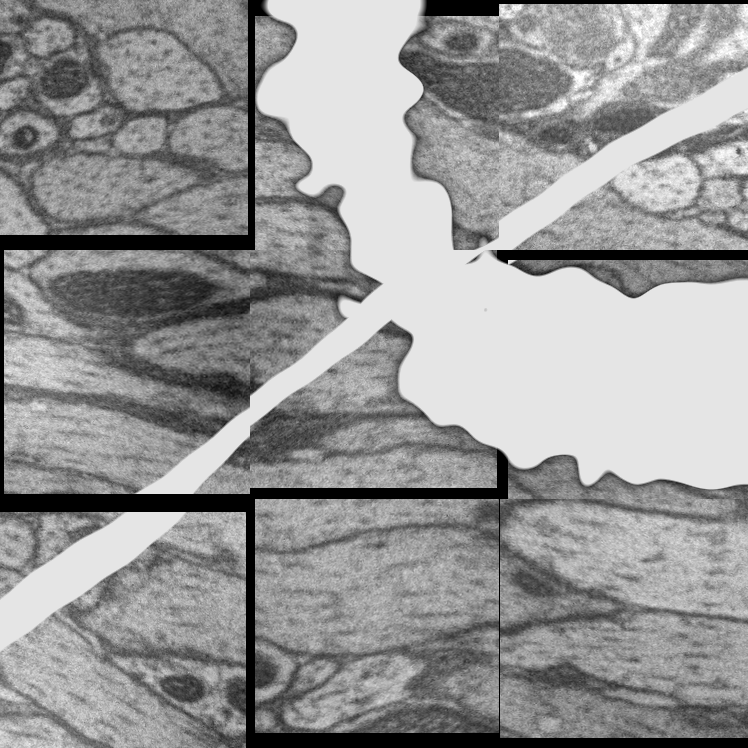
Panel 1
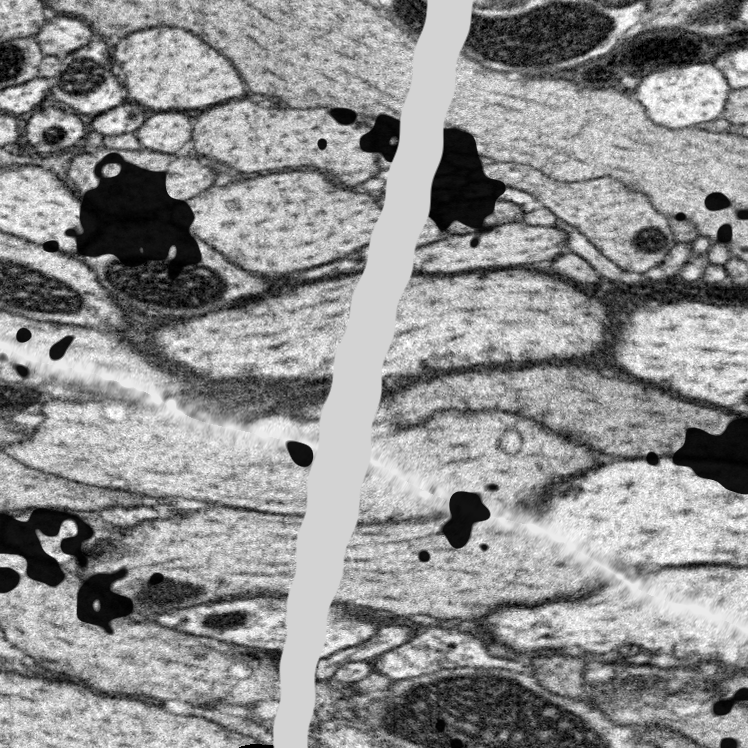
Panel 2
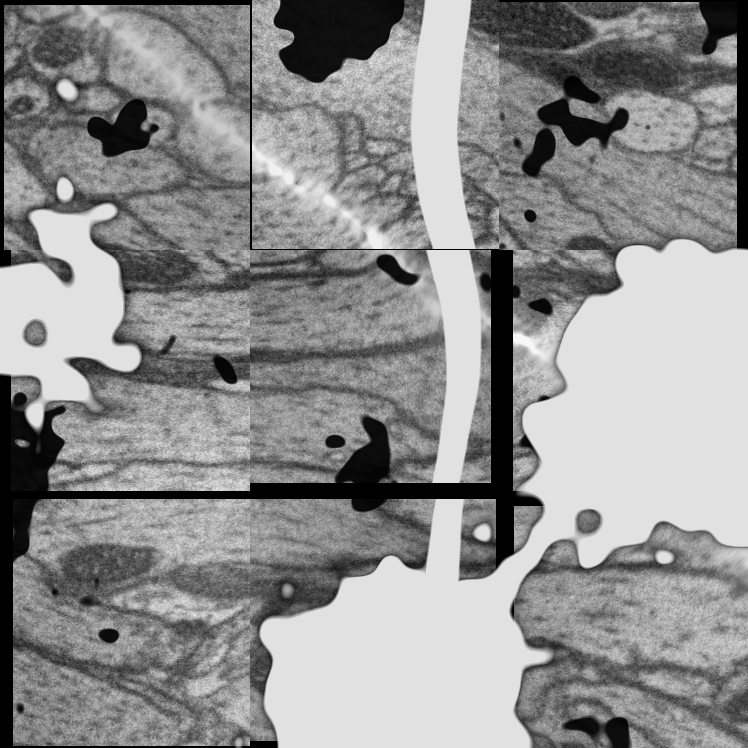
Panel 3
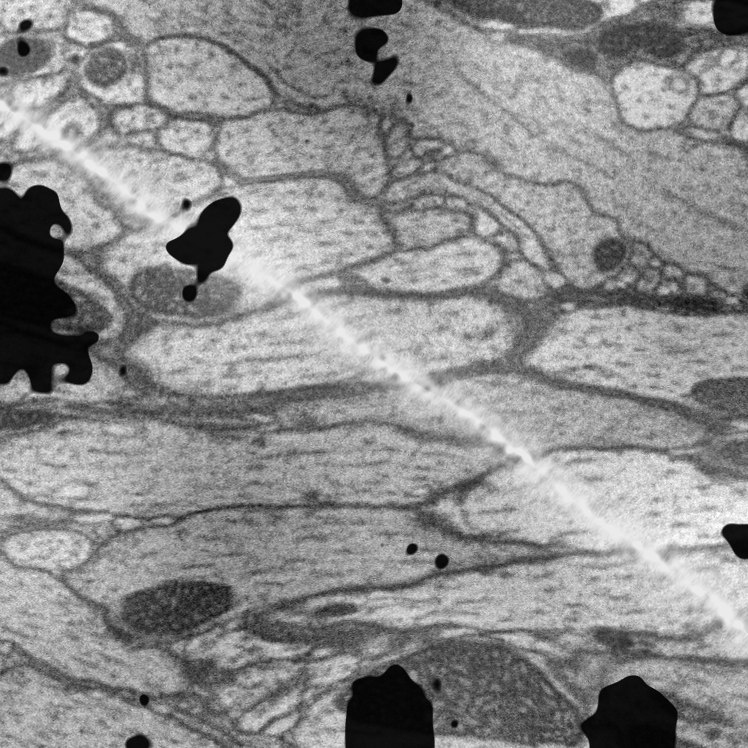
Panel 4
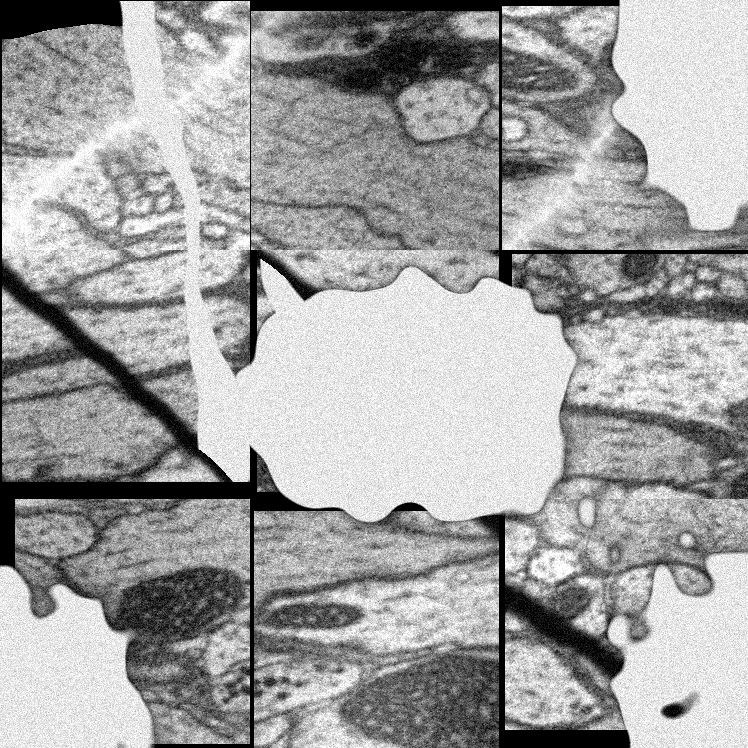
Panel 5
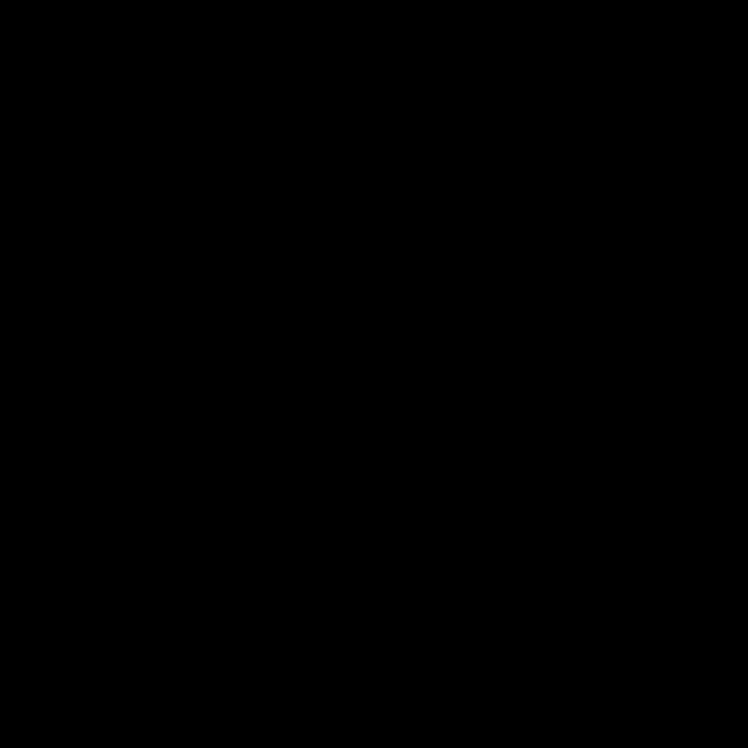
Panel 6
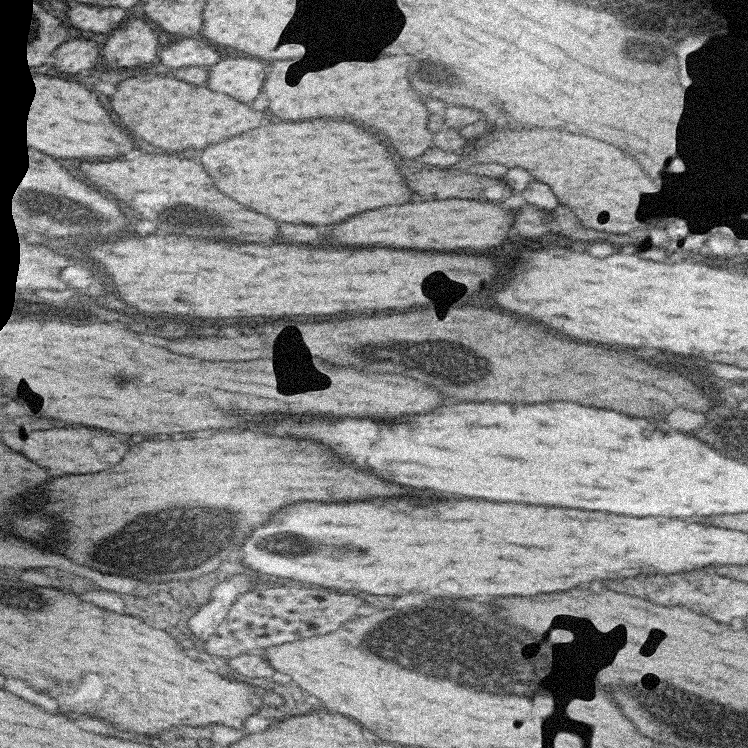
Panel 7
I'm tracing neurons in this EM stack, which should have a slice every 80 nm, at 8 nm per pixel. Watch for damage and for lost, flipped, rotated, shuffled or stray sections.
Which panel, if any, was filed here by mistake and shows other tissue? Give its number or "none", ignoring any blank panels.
none

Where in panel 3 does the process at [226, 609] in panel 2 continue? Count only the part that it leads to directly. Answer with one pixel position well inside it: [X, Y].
[162, 600]

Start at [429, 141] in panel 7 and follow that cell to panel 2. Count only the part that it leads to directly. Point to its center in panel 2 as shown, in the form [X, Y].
[243, 136]

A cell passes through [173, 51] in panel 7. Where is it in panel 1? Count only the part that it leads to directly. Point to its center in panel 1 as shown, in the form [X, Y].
[102, 122]

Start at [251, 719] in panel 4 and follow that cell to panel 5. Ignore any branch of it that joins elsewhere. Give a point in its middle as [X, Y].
[260, 735]

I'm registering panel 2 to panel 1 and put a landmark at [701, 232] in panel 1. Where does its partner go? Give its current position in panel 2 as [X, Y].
[743, 147]

